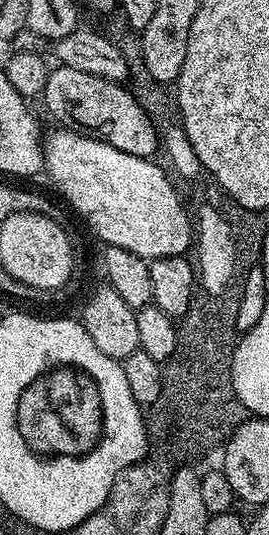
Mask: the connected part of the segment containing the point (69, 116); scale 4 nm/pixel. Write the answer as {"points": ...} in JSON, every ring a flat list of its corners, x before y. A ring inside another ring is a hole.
{"points":[[56,66,49,71,42,103,61,129,106,142,114,146,114,150,122,150,122,154,152,158,160,148,160,135,154,130,146,110,142,110,134,98,131,87,123,83]]}

